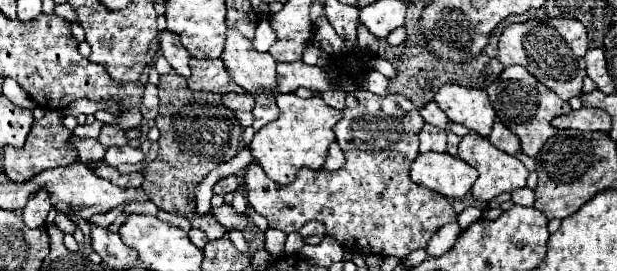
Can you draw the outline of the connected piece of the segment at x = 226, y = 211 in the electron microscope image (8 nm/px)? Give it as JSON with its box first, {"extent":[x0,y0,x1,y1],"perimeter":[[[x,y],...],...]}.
{"extent":[211,203,251,231],"perimeter":[[[223,203],[219,209],[211,209],[211,213],[217,217],[217,221],[227,229],[227,231],[245,231],[247,227],[251,227],[249,223],[249,217],[243,215],[243,213],[237,213],[233,205],[227,205]]]}

